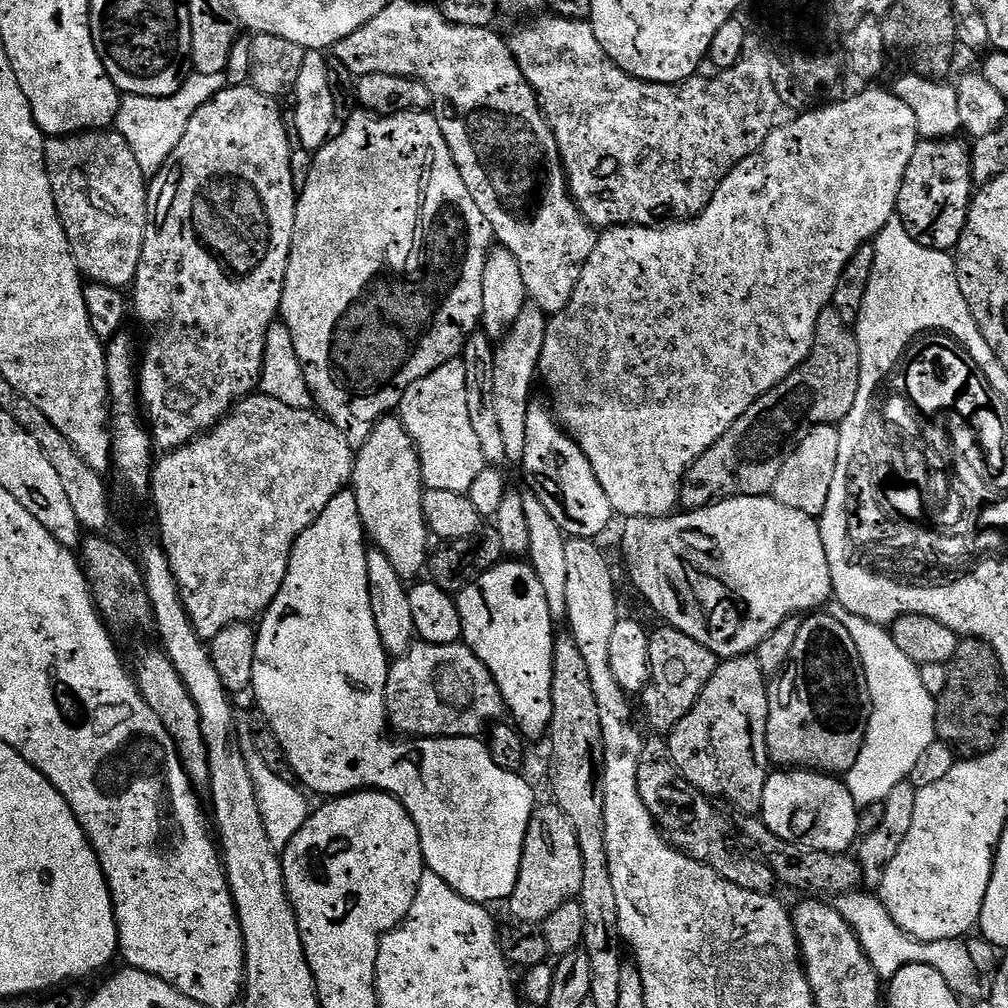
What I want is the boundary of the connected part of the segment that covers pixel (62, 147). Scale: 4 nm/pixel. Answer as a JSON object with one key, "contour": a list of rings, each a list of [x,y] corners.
{"contour":[[[93,130],[91,132],[73,132],[70,136],[50,136],[44,142],[46,170],[50,178],[50,190],[54,194],[54,206],[58,210],[58,218],[66,230],[66,238],[70,242],[70,250],[74,254],[74,262],[80,267],[81,277],[87,278],[93,285],[108,288],[127,289],[138,274],[138,262],[142,258],[142,246],[146,242],[146,226],[148,225],[148,186],[149,177],[144,175],[142,166],[138,166],[138,158],[134,158],[134,150],[115,130]]]}

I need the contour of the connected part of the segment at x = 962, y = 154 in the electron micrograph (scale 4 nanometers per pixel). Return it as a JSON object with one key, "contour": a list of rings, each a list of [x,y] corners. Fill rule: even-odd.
{"contour":[[[960,138],[921,139],[914,154],[910,154],[910,166],[906,166],[906,174],[902,178],[896,216],[902,226],[906,226],[906,234],[910,234],[914,242],[930,250],[951,253],[962,238],[973,195],[972,153],[969,145],[964,145]]]}

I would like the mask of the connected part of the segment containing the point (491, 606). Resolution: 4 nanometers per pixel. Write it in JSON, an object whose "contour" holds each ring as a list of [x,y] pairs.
{"contour":[[[508,558],[494,565],[486,574],[482,574],[459,592],[456,605],[462,618],[463,643],[483,662],[486,670],[490,670],[504,699],[507,715],[513,716],[511,719],[525,741],[545,739],[552,721],[554,646],[557,633],[552,632],[554,621],[550,614],[550,602],[546,602],[546,590],[542,590],[542,582],[538,582],[538,574],[534,574],[531,563]]]}

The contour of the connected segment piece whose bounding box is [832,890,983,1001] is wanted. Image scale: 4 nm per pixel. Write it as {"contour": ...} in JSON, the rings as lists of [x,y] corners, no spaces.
{"contour":[[[857,890],[835,897],[833,908],[842,914],[851,929],[854,930],[863,952],[870,958],[871,965],[882,980],[892,979],[894,974],[908,964],[926,965],[938,970],[946,984],[965,1001],[976,1000],[982,994],[981,975],[975,970],[974,963],[963,939],[939,939],[938,942],[924,942],[906,935],[893,920],[889,910],[877,895]]]}

